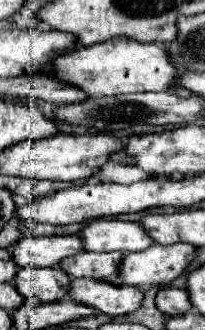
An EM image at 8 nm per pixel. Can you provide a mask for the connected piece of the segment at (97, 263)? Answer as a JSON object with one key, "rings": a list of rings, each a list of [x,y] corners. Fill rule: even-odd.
{"rings":[[[77,252],[67,260],[61,260],[61,270],[71,278],[93,278],[103,282],[117,282],[117,260],[121,260],[121,252],[111,254],[93,254],[93,252]]]}

